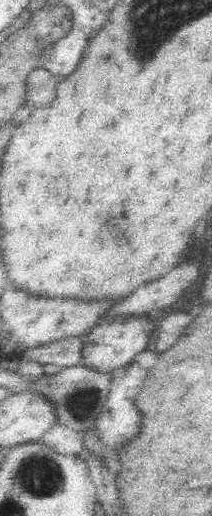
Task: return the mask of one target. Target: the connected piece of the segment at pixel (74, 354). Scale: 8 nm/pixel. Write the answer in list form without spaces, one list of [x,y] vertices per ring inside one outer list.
[[[67,336],[29,350],[25,359],[35,359],[39,364],[49,363],[65,369],[83,364],[84,336]]]

